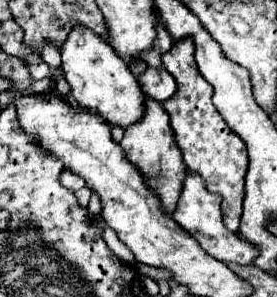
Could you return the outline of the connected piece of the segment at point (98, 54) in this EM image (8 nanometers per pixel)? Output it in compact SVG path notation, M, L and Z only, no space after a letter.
M75 27L69 33L65 47L61 47L61 57L61 71L71 87L71 97L81 109L93 111L105 123L123 129L137 123L145 115L145 97L135 75L129 71L127 63L119 59L113 47L109 47L103 39L97 39L93 31L85 27Z

